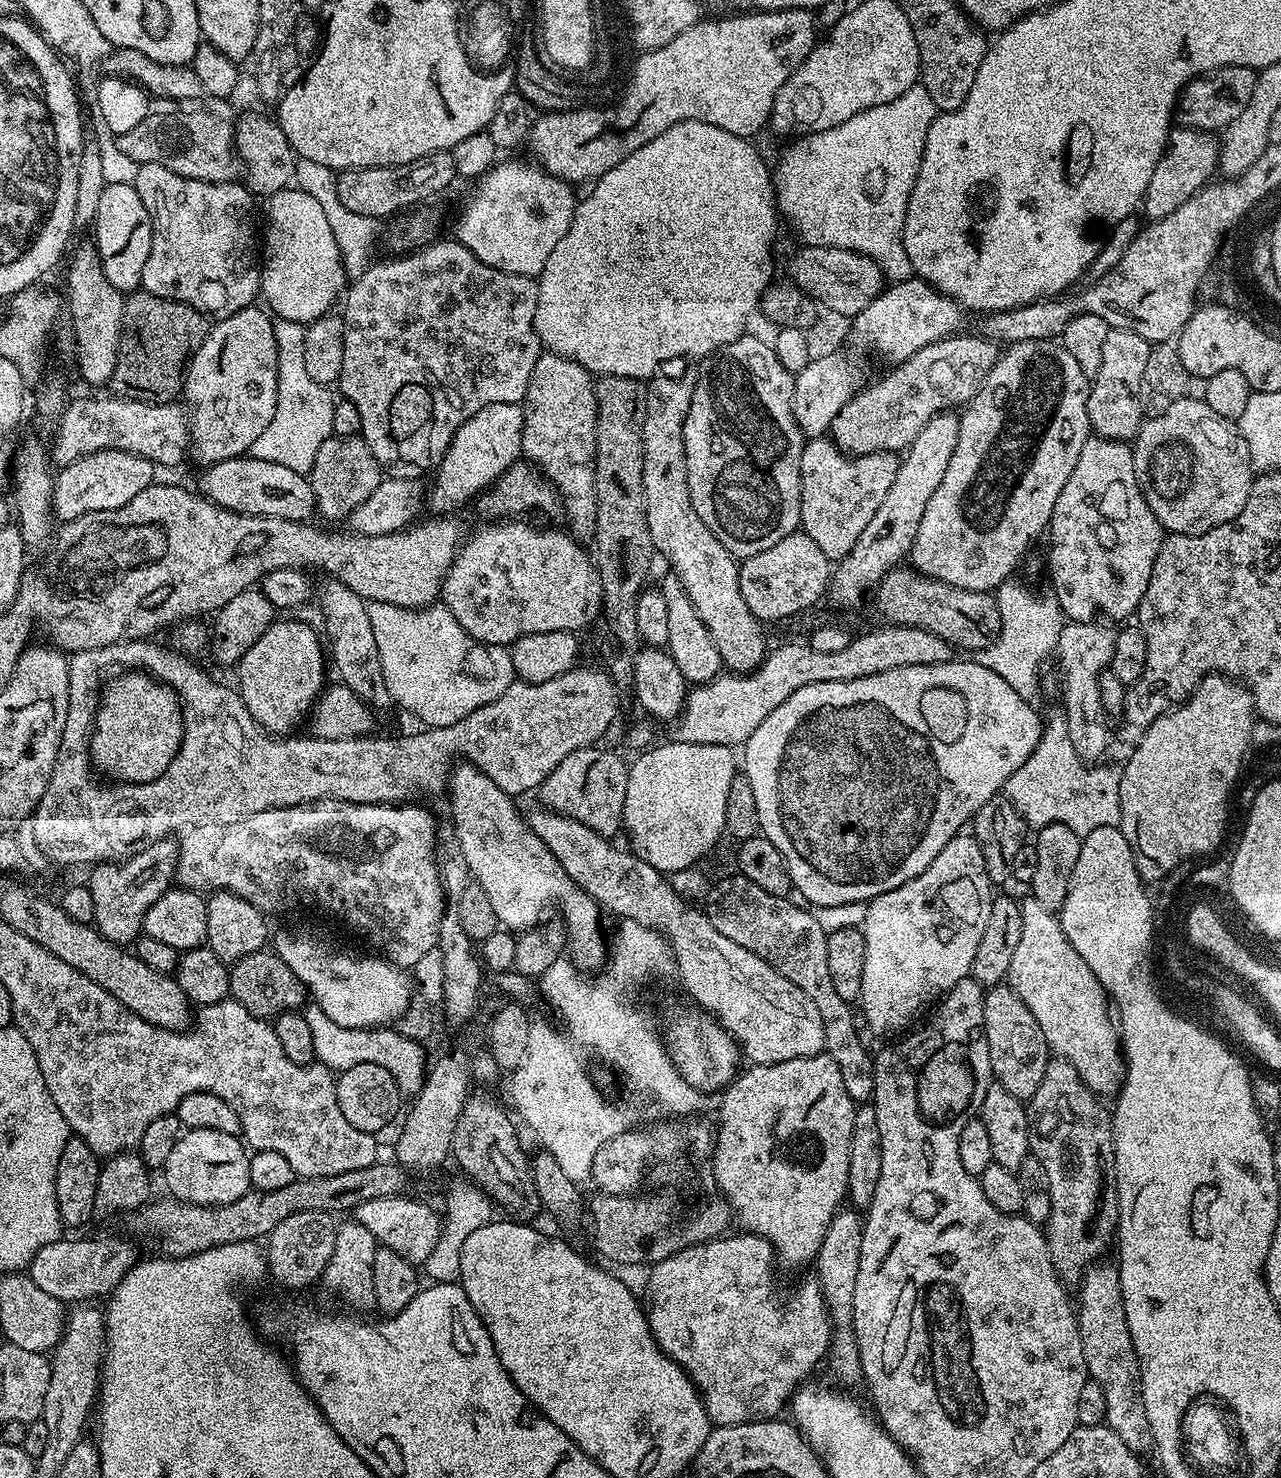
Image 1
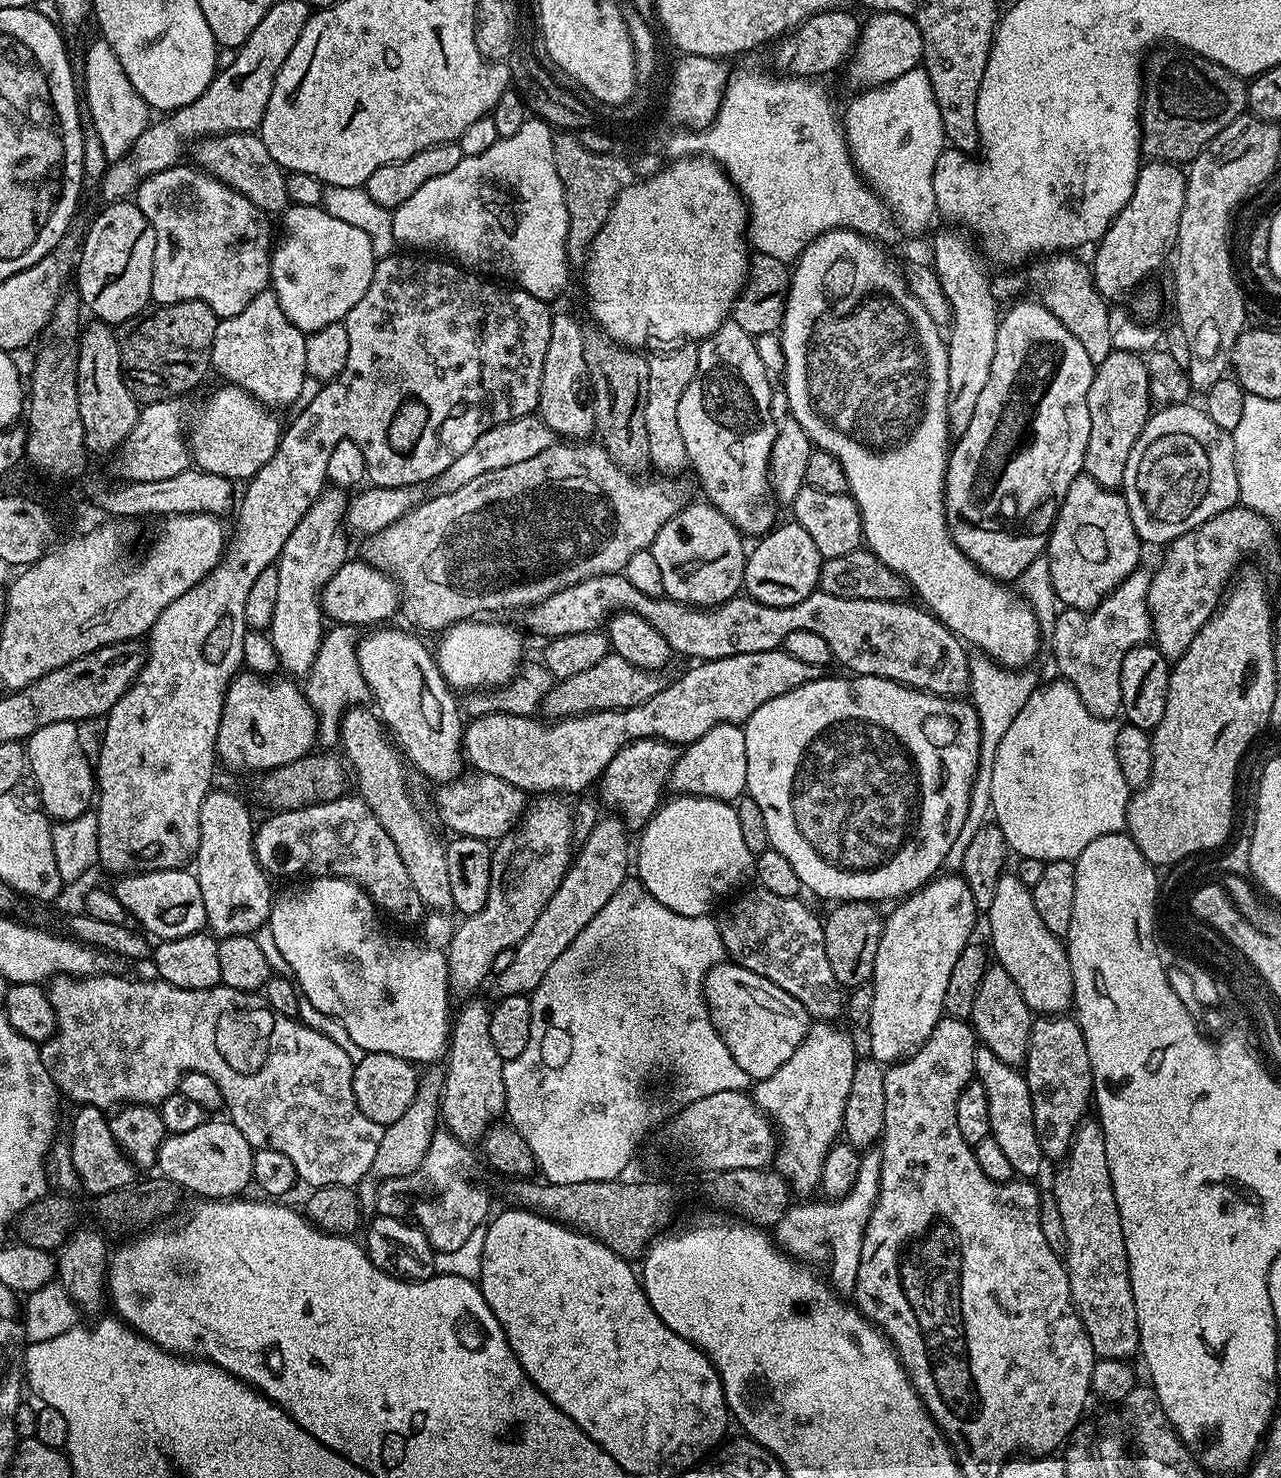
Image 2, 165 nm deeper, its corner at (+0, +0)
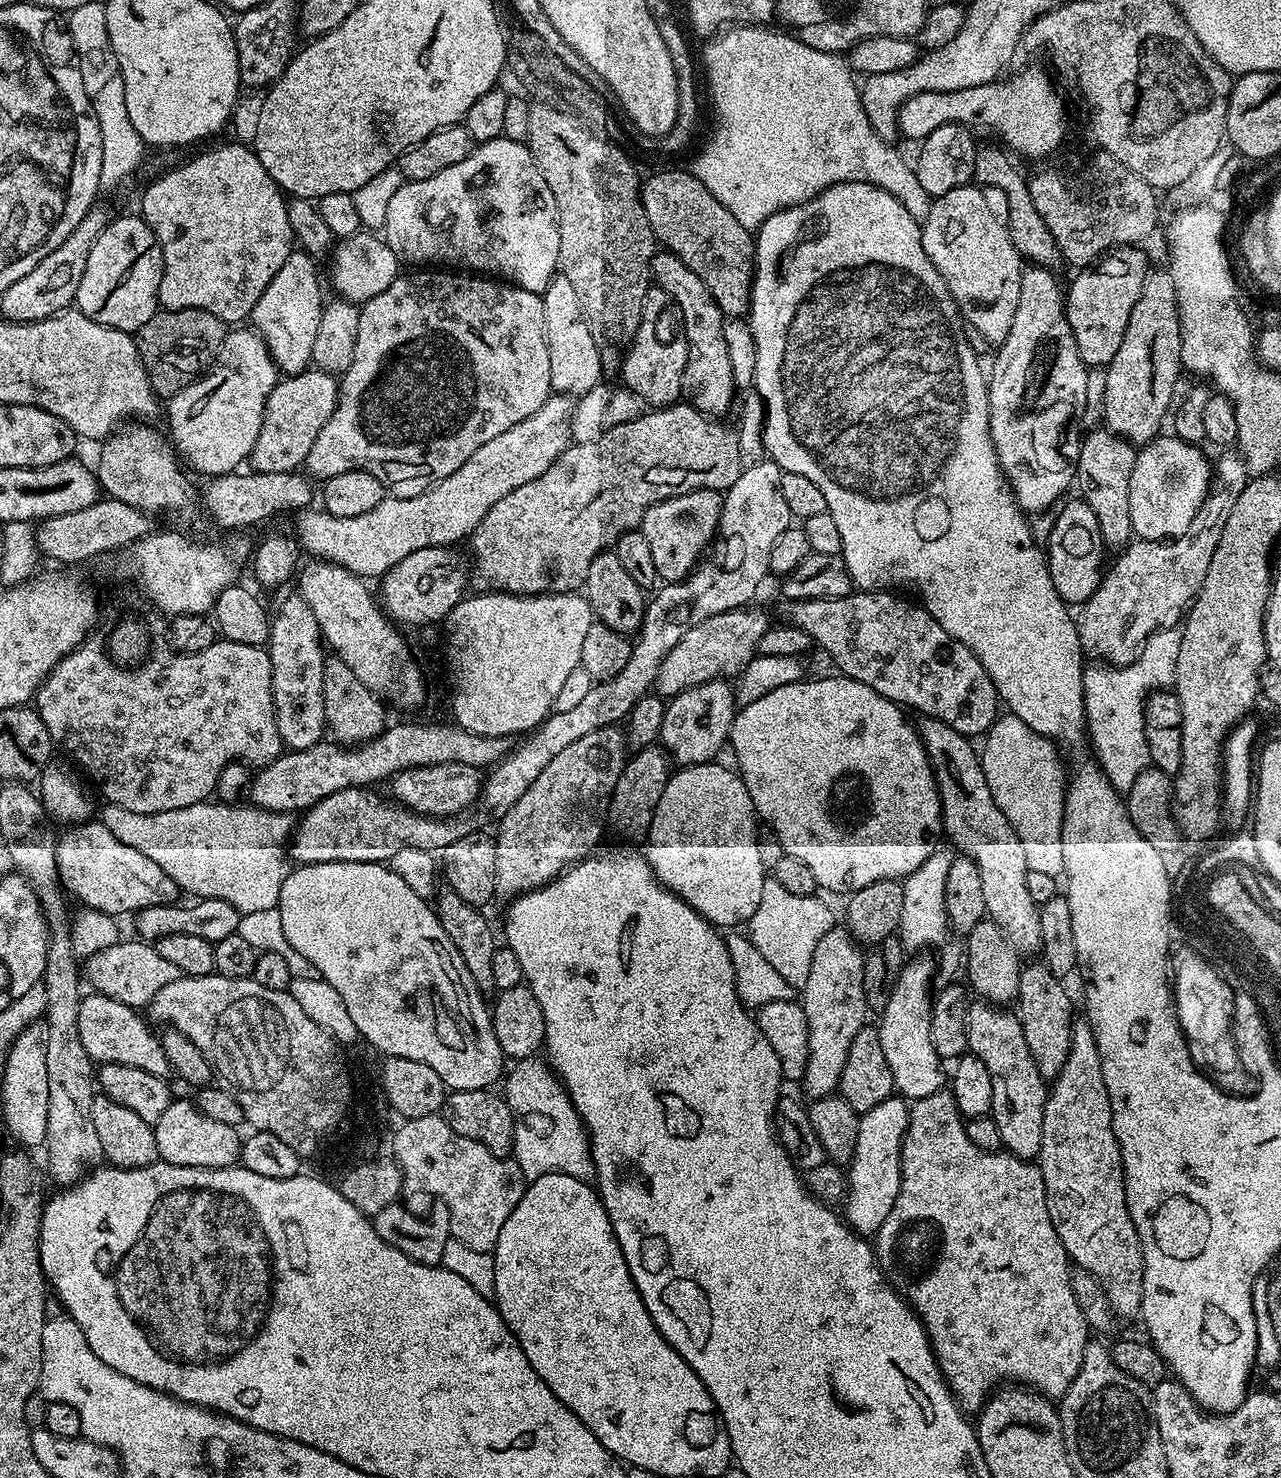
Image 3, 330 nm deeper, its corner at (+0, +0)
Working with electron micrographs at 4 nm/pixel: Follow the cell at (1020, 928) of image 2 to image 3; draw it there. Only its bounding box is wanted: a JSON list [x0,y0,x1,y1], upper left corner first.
[918,716,1042,958]

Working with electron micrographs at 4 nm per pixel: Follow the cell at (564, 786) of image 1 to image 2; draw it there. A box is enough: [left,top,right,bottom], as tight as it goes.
[598,740,677,829]

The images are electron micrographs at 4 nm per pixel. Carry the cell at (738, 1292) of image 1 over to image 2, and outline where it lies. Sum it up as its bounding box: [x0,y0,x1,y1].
[774,1151,882,1293]

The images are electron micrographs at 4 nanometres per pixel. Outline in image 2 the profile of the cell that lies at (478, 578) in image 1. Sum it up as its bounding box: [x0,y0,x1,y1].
[522,572,970,698]

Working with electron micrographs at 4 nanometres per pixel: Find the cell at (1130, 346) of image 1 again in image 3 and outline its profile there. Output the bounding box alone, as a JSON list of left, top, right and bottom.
[1074,426,1136,549]

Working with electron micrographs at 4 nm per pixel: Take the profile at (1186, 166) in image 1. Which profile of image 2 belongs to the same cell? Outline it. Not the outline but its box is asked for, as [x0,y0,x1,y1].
[1090,159,1187,302]

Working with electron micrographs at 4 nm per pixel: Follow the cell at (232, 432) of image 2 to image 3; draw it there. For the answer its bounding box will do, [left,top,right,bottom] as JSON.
[250,370,340,472]

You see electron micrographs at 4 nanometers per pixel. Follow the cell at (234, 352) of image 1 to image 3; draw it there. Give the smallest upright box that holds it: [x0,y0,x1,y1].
[250,250,326,376]

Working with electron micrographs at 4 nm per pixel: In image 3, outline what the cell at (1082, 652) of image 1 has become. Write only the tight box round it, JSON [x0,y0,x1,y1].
[1076,455,1250,667]

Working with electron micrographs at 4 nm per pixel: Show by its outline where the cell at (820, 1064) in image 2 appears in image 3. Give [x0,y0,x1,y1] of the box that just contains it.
[802,926,870,1098]

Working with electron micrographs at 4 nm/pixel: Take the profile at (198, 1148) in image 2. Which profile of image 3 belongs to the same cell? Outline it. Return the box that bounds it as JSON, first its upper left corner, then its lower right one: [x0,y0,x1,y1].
[154,1099,242,1168]

